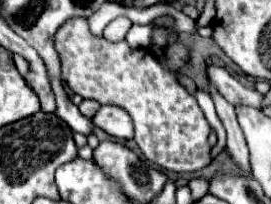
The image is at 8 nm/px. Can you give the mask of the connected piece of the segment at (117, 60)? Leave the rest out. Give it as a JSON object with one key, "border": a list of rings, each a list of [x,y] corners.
{"border":[[[73,17],[65,21],[55,33],[55,47],[61,57],[63,81],[71,87],[71,91],[81,95],[83,99],[95,99],[101,105],[107,105],[107,103],[119,105],[131,115],[133,125],[135,125],[135,141],[139,149],[143,151],[145,159],[149,159],[151,163],[163,169],[177,171],[177,173],[201,171],[203,167],[211,163],[211,157],[209,157],[211,147],[207,143],[211,127],[201,107],[197,105],[197,99],[185,91],[185,87],[177,81],[173,73],[165,71],[157,63],[157,59],[151,55],[151,49],[129,49],[127,41],[111,43],[103,37],[93,37],[89,33],[85,17]]]}

